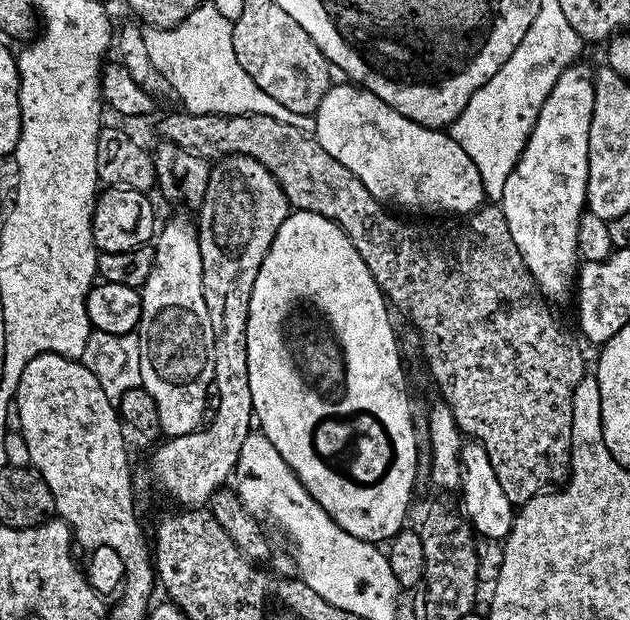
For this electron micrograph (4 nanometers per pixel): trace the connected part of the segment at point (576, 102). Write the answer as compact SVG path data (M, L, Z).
M581 65L567 67L547 100L543 100L525 151L511 176L507 176L507 184L503 184L499 203L503 216L507 216L507 228L511 228L511 240L515 240L519 256L523 256L538 290L549 300L561 298L574 289L575 271L579 266L576 233L560 226L557 218L567 217L569 209L580 211L587 188L587 152L595 92L593 70Z

